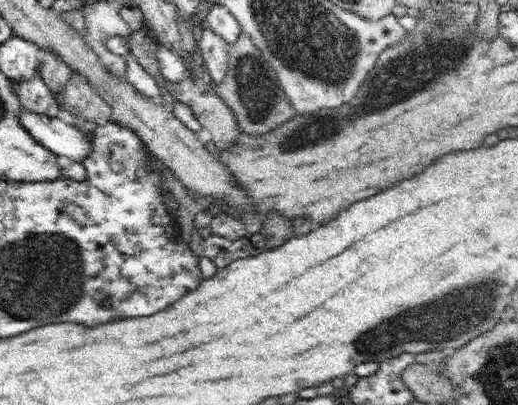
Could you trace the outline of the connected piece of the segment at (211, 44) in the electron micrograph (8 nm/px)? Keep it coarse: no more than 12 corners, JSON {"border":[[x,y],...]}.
{"border":[[212,28],[197,45],[213,85],[228,71],[230,45]]}

